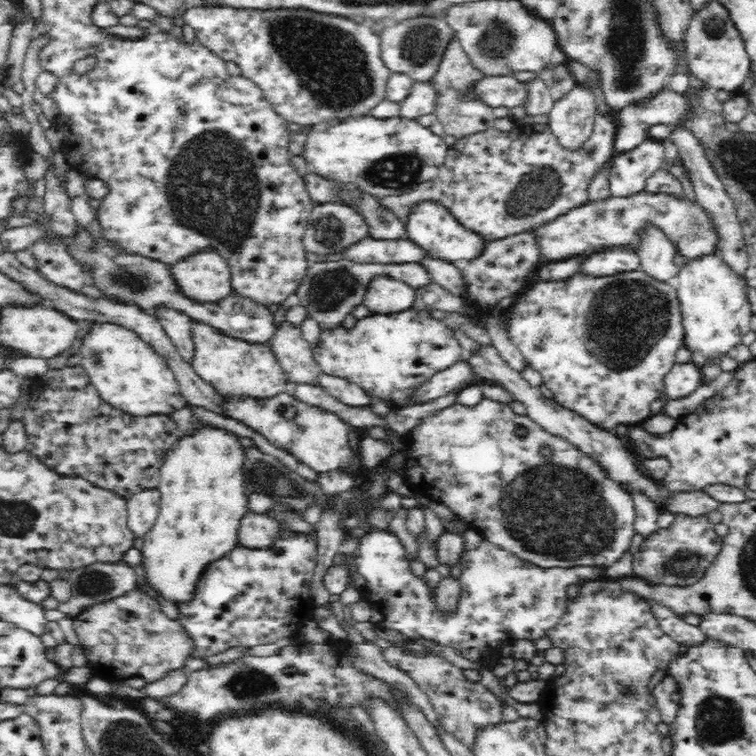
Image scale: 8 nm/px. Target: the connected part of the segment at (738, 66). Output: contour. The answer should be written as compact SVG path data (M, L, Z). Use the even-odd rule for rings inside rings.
M712 1L704 10L694 13L685 32L684 42L692 76L713 90L734 93L742 88L750 73L750 59L724 6Z

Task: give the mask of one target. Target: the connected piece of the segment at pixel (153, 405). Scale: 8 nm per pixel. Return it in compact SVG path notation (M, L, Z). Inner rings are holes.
M95 323L79 348L91 383L111 407L132 416L168 415L186 406L179 382L170 365L136 333L112 323Z

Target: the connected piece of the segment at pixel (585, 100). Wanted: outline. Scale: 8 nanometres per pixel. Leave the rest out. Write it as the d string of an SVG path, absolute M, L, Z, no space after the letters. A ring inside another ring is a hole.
M577 84L549 111L548 126L566 151L577 151L592 136L597 103L593 92Z

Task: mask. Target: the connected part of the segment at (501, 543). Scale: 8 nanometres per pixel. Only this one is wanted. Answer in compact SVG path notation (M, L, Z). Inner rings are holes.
M482 396L482 400L478 404L474 404L474 406L464 406L464 404L456 401L454 404L450 404L448 408L436 412L434 416L422 419L422 422L412 430L412 438L414 438L414 448L410 448L408 456L406 456L408 462L406 462L406 480L404 482L412 491L416 492L417 496L432 498L431 500L439 501L444 506L447 506L459 520L467 523L468 528L475 529L502 550L514 553L542 568L558 566L564 566L564 568L570 568L570 566L607 567L618 562L624 554L629 552L636 534L635 520L637 516L634 498L631 494L614 480L610 480L597 464L594 464L586 456L582 456L582 452L578 452L578 449L570 446L566 439L552 436L539 424L532 422L532 419L527 414L516 414L508 404L494 402L494 400L485 396ZM516 424L522 424L530 428L526 438L516 438L514 436L514 426Z

